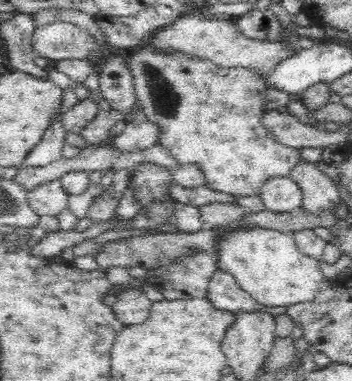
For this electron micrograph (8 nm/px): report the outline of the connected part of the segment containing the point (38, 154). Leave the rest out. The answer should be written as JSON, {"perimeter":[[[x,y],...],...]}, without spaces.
{"perimeter":[[[60,108],[60,114],[54,119],[54,124],[51,124],[41,142],[38,142],[24,157],[20,166],[45,166],[62,156],[66,137],[62,114]]]}

